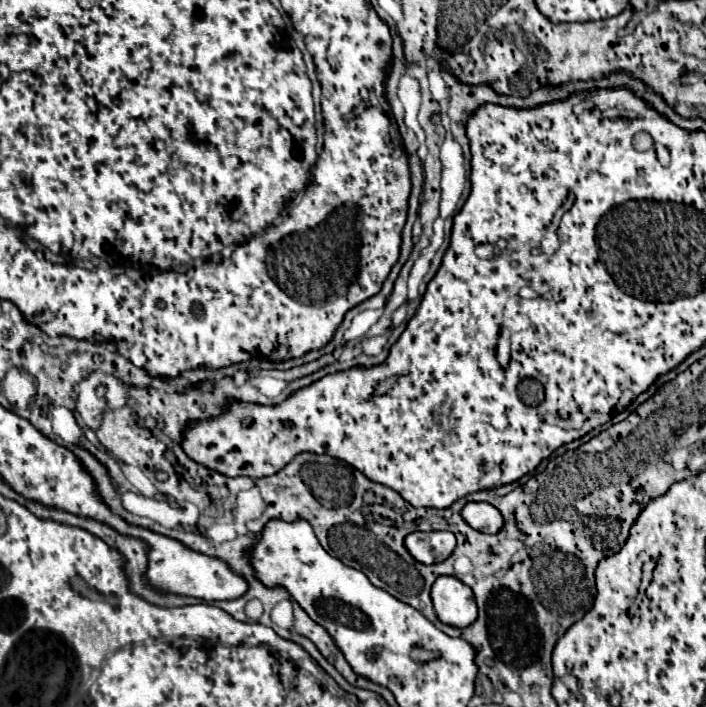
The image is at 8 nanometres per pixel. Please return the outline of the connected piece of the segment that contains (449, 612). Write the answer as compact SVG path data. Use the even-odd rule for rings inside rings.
M438 577L430 593L438 619L452 627L468 627L476 621L476 601L468 585L456 577Z

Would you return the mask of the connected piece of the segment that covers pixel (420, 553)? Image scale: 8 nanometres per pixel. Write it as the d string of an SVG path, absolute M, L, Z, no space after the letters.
M430 531L430 533L410 533L404 539L404 547L410 551L410 555L424 563L440 563L448 559L456 547L456 537L450 531Z

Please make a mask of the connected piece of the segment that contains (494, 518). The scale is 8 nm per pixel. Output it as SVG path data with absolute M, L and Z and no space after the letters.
M466 503L462 509L462 519L472 529L482 533L498 533L504 525L500 511L490 503Z

